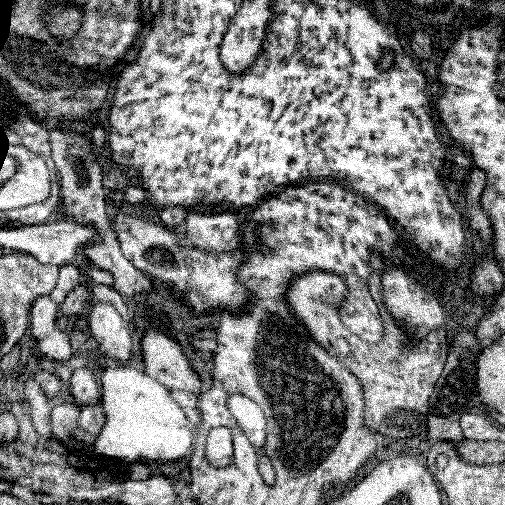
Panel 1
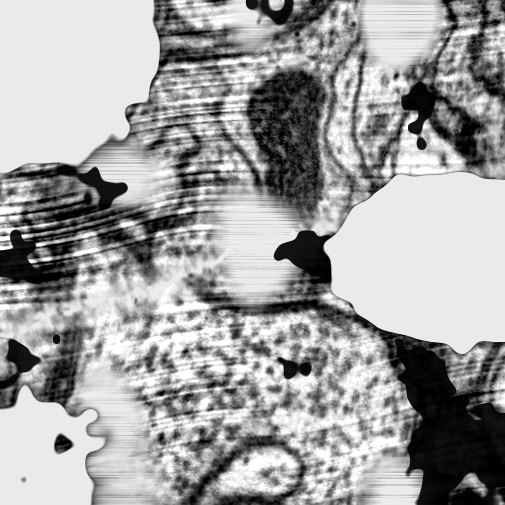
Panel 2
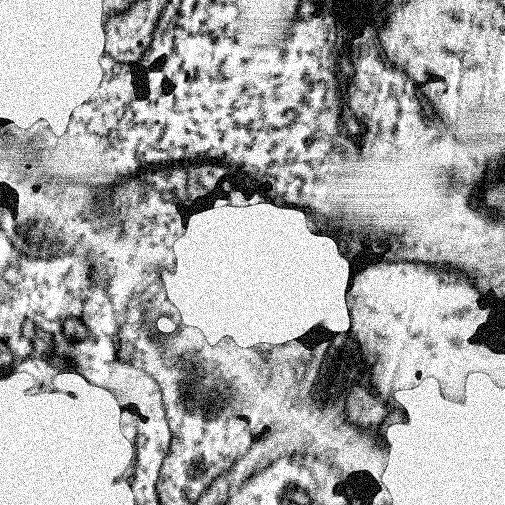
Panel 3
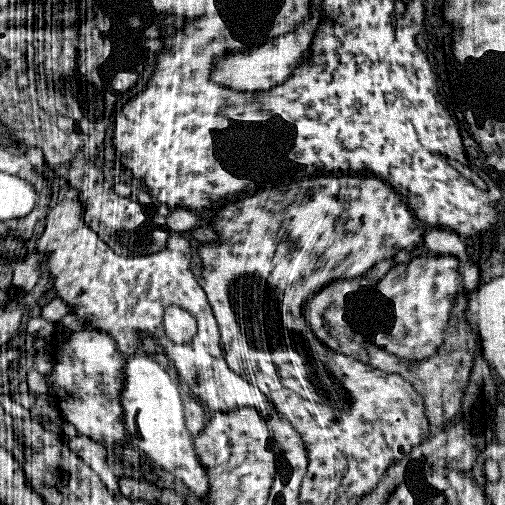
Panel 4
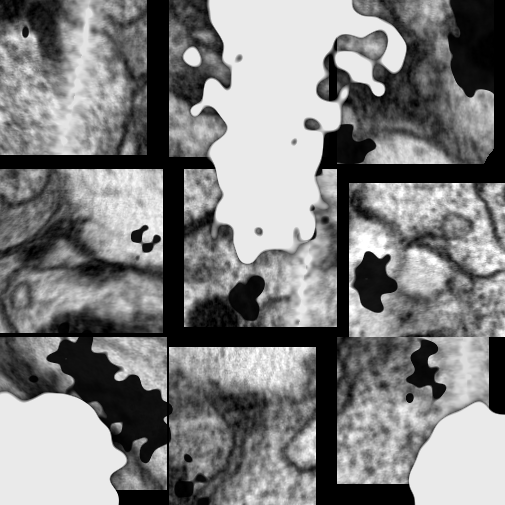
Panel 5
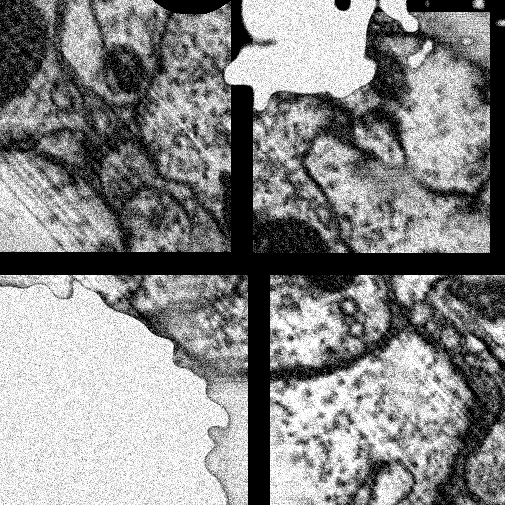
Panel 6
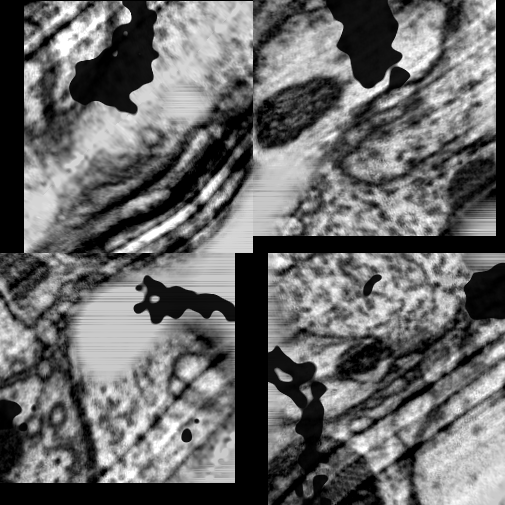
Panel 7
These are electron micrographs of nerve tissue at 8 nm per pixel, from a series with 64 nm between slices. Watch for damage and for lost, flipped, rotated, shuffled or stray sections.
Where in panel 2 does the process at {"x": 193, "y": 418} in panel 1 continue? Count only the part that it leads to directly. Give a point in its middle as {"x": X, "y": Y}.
{"x": 386, "y": 170}

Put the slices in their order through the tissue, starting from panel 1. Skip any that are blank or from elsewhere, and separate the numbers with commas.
1, 2, 3, 4, 5, 6, 7

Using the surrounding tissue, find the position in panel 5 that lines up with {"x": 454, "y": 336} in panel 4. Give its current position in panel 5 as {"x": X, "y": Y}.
{"x": 50, "y": 184}

